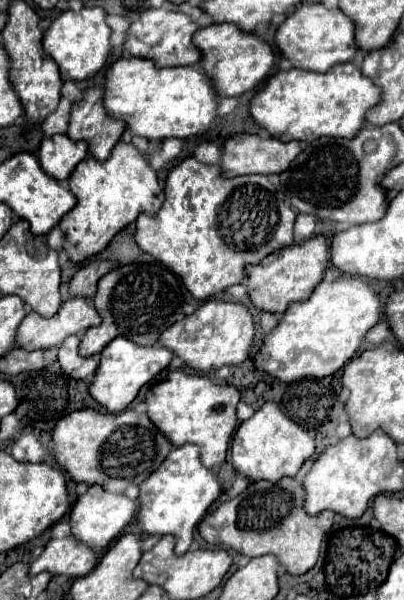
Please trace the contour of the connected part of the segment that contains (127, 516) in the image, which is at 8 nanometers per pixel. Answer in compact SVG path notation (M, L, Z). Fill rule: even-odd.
M93 485L87 489L85 495L81 495L77 499L77 503L73 505L71 513L69 513L69 525L71 525L71 535L93 547L93 549L103 549L107 547L107 543L111 543L121 529L135 517L137 513L137 503L127 499L125 495L117 495L117 493L109 493L105 489L101 489L99 485Z

